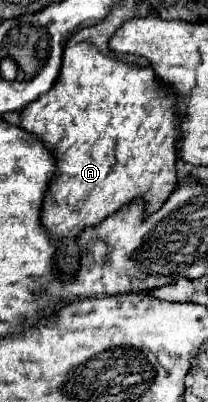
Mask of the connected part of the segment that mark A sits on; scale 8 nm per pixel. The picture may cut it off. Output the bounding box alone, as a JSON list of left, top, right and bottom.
[20,34,184,272]

